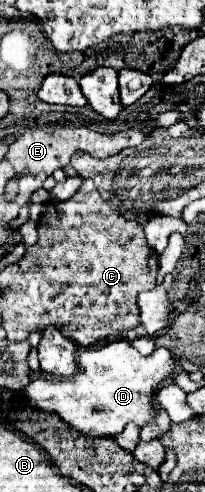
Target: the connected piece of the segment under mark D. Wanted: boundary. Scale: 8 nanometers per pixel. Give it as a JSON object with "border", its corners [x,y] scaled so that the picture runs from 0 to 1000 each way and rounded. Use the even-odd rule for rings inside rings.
{"border":[[[571,691],[512,703],[424,707],[380,726],[385,752],[337,768],[171,768],[102,797],[132,817],[190,833],[268,837],[307,858],[424,886],[551,890],[600,878],[629,858],[688,862],[776,821],[766,793],[854,760],[854,728],[815,707],[766,707],[727,724],[688,724],[629,695]]]}

